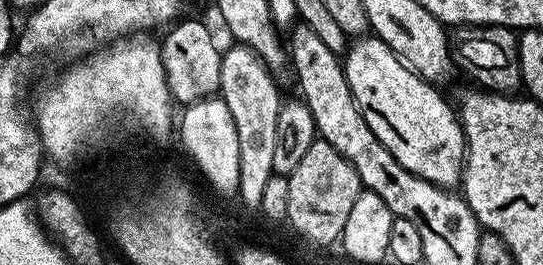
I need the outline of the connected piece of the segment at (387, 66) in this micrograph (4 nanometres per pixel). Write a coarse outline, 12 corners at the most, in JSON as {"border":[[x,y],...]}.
{"border":[[385,41],[345,51],[349,89],[409,173],[454,188],[463,127]]}

